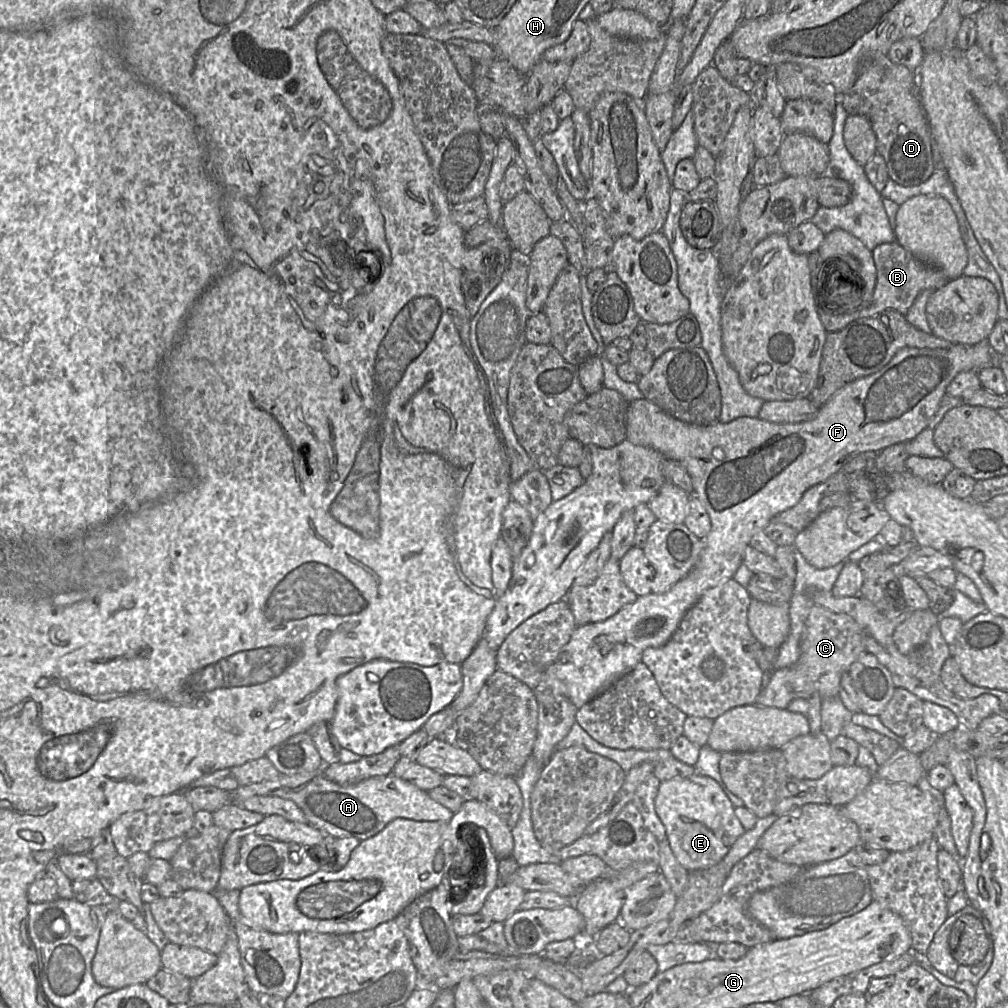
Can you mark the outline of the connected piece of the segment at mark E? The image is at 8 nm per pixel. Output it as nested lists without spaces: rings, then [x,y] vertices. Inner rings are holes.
[[[696,772],[689,777],[674,777],[661,782],[654,804],[675,858],[689,872],[719,863],[745,832],[721,785]]]

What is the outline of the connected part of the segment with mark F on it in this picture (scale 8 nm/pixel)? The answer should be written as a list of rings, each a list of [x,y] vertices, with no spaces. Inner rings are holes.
[[[984,339],[974,345],[952,344],[948,348],[919,349],[906,347],[899,350],[892,359],[877,372],[854,380],[839,389],[819,409],[813,419],[799,423],[773,423],[758,417],[739,417],[728,423],[716,422],[708,425],[692,425],[677,420],[664,412],[659,406],[645,398],[631,401],[626,414],[627,439],[633,444],[652,448],[661,453],[664,457],[679,461],[686,468],[693,483],[694,491],[692,495],[695,495],[707,510],[711,521],[711,530],[703,540],[701,554],[693,569],[684,578],[678,581],[669,591],[663,594],[650,593],[648,595],[637,596],[637,599],[634,602],[625,605],[617,613],[606,620],[577,626],[569,641],[559,650],[554,660],[545,670],[540,681],[542,686],[544,688],[552,689],[553,693],[559,693],[567,697],[577,709],[592,700],[595,696],[610,686],[617,678],[631,671],[638,663],[640,663],[645,649],[649,647],[659,647],[665,644],[676,630],[685,613],[699,600],[706,590],[714,588],[733,578],[739,567],[742,565],[744,551],[749,546],[752,536],[759,531],[763,531],[771,522],[773,517],[795,506],[808,489],[826,481],[835,473],[839,472],[843,466],[856,455],[865,452],[880,452],[894,444],[906,443],[907,441],[914,439],[923,429],[928,427],[939,407],[941,399],[946,394],[947,386],[958,373],[963,371],[978,372],[985,367],[998,366],[998,364],[999,357],[990,346],[987,339]]]

